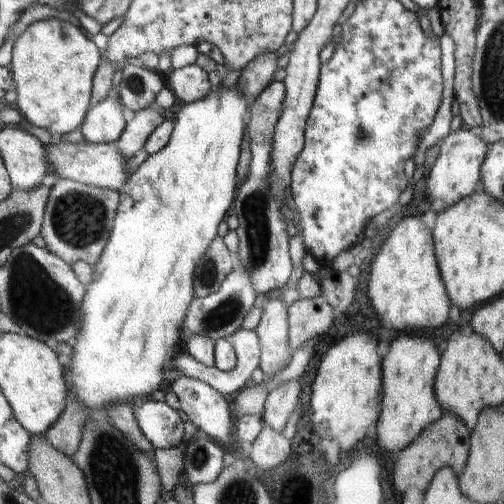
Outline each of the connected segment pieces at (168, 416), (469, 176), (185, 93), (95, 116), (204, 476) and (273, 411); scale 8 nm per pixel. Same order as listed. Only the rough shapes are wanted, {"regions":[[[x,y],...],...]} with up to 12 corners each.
{"regions":[[[166,401],[133,406],[153,448],[182,442],[184,424]],[[466,126],[438,144],[428,194],[474,194],[489,144]],[[197,64],[171,70],[171,91],[185,104],[212,94]],[[119,92],[89,106],[81,129],[88,144],[121,138],[127,117]],[[199,432],[186,445],[192,484],[222,472],[222,447]],[[300,378],[271,389],[263,424],[284,430],[299,402]]]}

